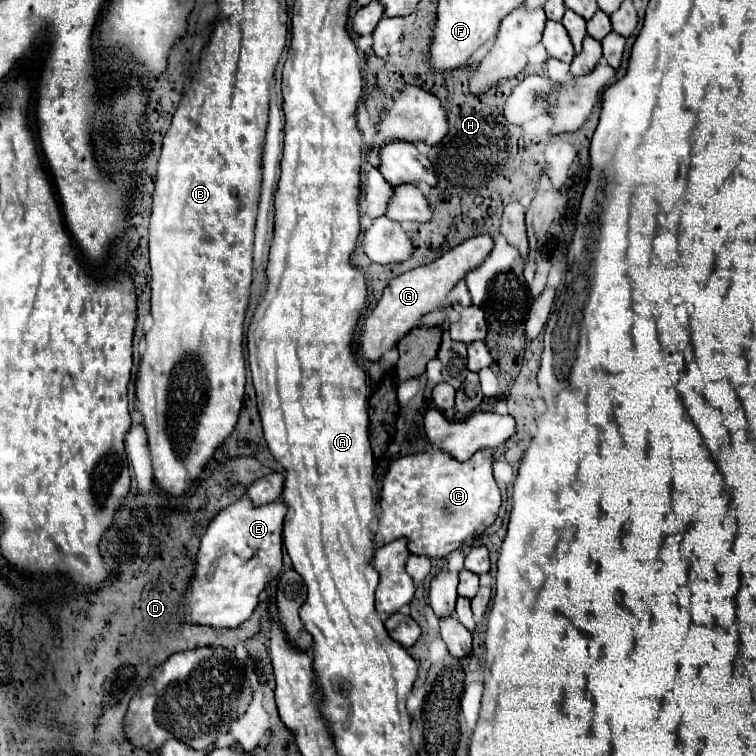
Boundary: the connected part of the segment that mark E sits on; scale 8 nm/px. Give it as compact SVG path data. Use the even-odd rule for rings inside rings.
M272 472L248 486L250 498L230 504L210 522L202 536L196 576L186 596L186 620L214 628L236 628L252 616L258 606L258 596L282 572L282 524L286 504L276 500L282 496L282 486L284 472Z

